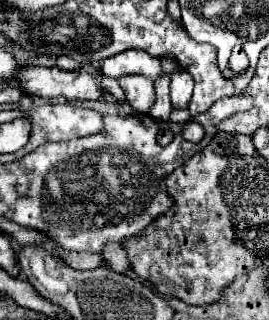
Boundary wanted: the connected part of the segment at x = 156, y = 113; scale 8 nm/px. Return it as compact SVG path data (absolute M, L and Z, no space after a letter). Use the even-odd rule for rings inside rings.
M163 77L163 81L155 81L155 93L157 93L157 101L155 105L151 107L151 117L161 121L161 123L167 123L169 121L169 115L173 111L173 105L171 105L171 97L169 97L169 85L167 85L167 77Z

